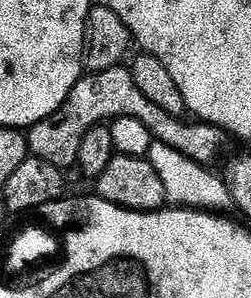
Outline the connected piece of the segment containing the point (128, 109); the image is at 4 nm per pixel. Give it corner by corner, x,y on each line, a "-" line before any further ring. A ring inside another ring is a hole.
120,65
98,74
86,73
77,81
75,88
71,88
67,100
54,114
28,127
29,153
34,158
47,160
62,168
72,167
79,156
79,144
83,144
83,136
87,136
91,128
109,124
121,117
134,117
141,121
156,141
167,144
167,148
179,151
187,156
187,160
195,160
195,164
206,168
212,167
212,162
225,150
226,131
210,122
182,120
171,116
171,112
163,112
163,108
152,102
149,95
139,92
132,69

